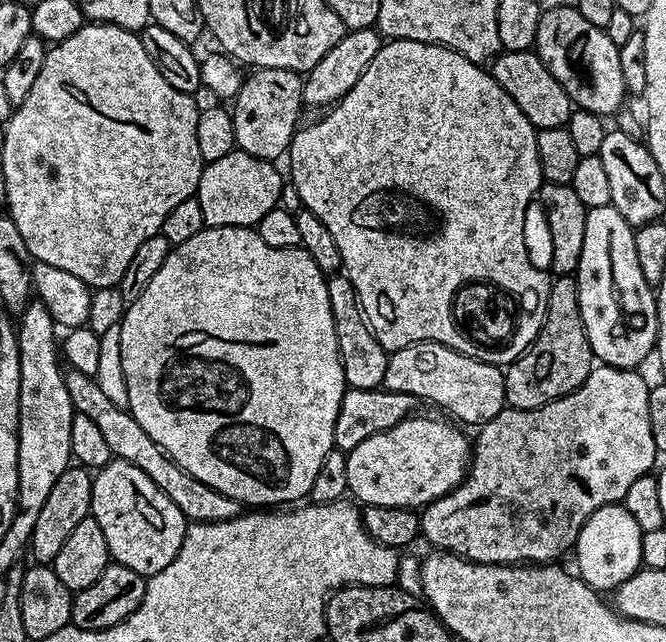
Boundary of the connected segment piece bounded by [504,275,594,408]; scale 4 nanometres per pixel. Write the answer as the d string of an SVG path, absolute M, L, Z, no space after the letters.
M575 275L556 276L551 281L548 289L548 305L546 306L546 318L536 336L536 343L531 344L513 364L507 365L504 372L504 385L506 386L506 404L509 408L541 408L544 404L554 402L566 394L570 394L590 374L594 366L592 347L586 338L586 330L582 326L582 314L578 306L578 286Z

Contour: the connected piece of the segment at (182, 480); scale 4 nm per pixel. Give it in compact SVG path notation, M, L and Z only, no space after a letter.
M68 370L65 371L64 381L66 390L70 394L70 402L76 407L77 412L86 414L86 418L92 419L98 425L98 431L109 444L113 457L138 466L138 470L142 470L142 474L146 474L146 478L150 478L150 482L154 482L154 486L158 486L158 490L162 490L162 494L166 494L166 498L170 498L170 502L174 502L174 506L182 510L185 520L194 524L209 524L210 522L226 522L230 518L241 515L240 501L206 486L206 482L198 482L198 478L194 478L189 472L179 468L156 445L154 438L150 438L150 434L146 434L142 426L138 426L138 422L127 408L114 406L114 402L110 402L110 398L102 394L96 377Z

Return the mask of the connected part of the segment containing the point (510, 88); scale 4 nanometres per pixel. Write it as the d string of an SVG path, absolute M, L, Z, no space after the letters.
M501 51L500 55L491 61L490 71L498 86L502 86L502 90L506 90L510 98L514 98L514 106L518 106L518 110L526 114L533 128L563 128L567 125L574 111L572 99L568 97L566 90L562 90L562 82L558 82L558 78L554 78L550 70L546 70L542 58L537 56L535 51Z

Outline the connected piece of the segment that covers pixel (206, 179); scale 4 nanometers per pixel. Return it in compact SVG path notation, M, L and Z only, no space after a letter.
M239 150L226 154L226 158L205 164L195 195L202 206L205 225L209 228L252 228L265 214L270 214L270 210L279 205L286 183L276 167L271 160L254 158Z

